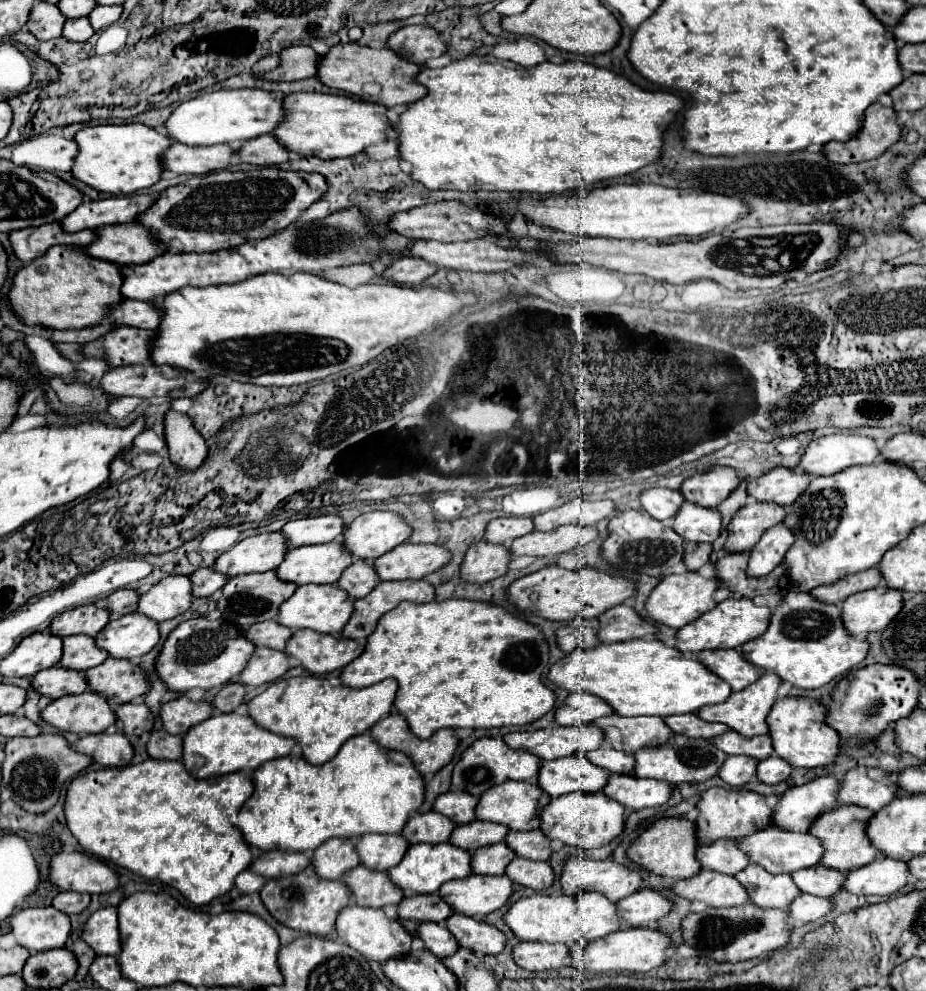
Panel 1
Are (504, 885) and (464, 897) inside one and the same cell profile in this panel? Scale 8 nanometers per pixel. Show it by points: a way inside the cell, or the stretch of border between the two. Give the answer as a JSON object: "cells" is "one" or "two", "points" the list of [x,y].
{"cells":"one","points":[[484,893]]}

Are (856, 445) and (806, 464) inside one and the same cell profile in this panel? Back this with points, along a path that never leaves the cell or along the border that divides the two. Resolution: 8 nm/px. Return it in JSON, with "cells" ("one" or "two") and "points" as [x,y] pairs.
{"cells":"one","points":[[827,450]]}

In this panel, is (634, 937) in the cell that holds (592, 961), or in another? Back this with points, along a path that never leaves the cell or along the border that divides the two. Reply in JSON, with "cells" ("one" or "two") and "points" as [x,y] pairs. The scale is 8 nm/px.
{"cells":"one","points":[[617,960]]}

